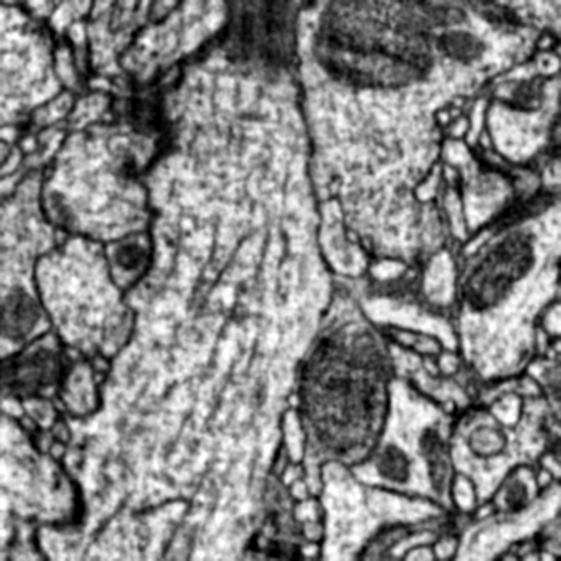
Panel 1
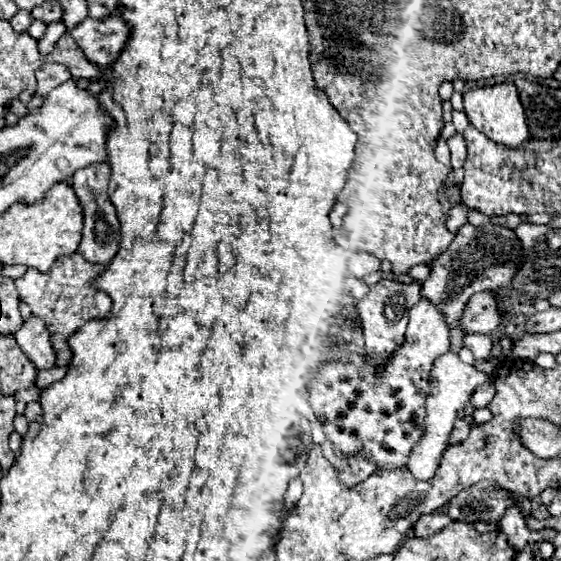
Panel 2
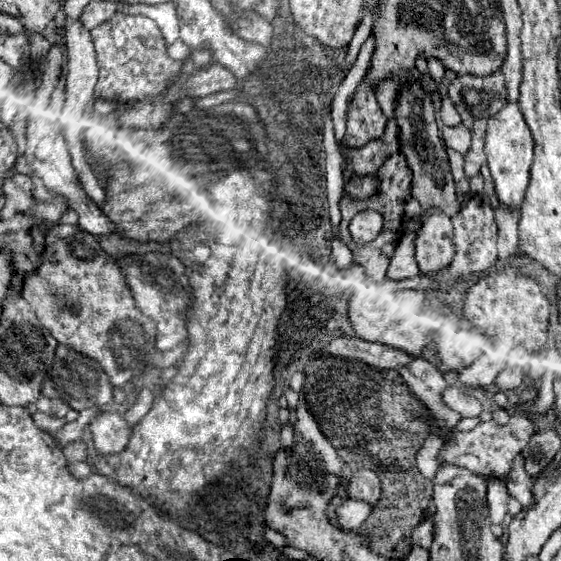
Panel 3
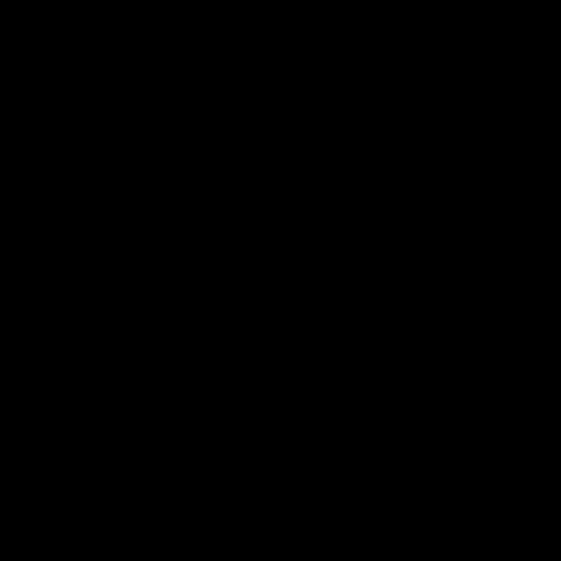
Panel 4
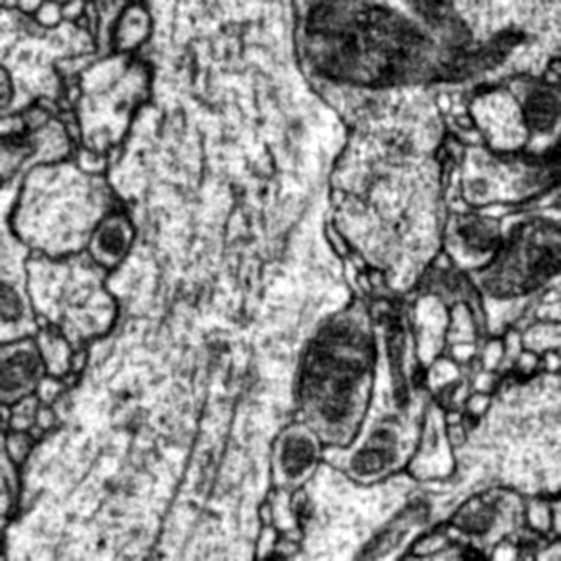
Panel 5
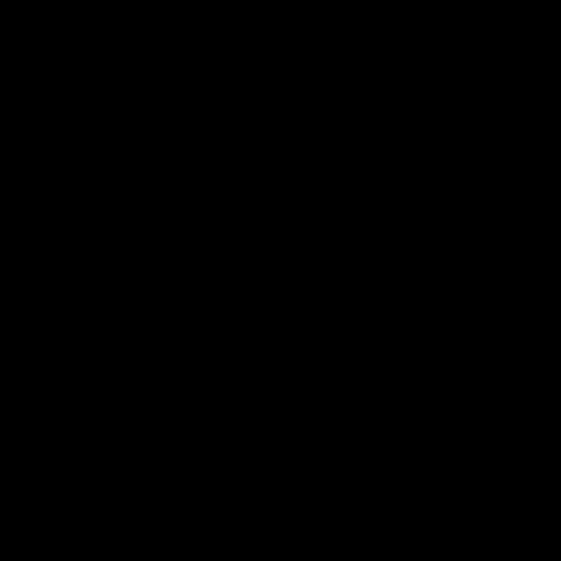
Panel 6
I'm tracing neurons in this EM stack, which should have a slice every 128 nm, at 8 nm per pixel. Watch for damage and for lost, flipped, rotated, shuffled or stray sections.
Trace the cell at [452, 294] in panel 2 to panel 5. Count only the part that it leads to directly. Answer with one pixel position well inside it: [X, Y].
[473, 242]

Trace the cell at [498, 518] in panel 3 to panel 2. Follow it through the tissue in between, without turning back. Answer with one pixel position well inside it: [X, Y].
[452, 382]

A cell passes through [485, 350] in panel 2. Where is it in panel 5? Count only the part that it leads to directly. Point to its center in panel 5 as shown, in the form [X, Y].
[461, 353]

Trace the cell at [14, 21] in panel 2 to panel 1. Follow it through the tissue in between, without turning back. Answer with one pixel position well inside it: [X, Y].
[35, 1]

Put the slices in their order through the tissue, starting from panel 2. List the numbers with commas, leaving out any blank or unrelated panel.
2, 5, 1, 3

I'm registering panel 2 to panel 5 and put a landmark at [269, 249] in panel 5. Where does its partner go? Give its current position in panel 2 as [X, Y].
[270, 247]

